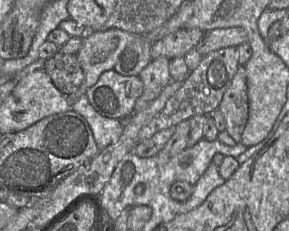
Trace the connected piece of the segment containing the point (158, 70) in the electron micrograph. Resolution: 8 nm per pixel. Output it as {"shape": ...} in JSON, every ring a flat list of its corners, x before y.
{"shape":[[159,57,152,59,151,62,139,73,143,82,143,92,137,99,134,112,137,113,145,109,153,100,155,100,171,82,170,76,170,59]]}

